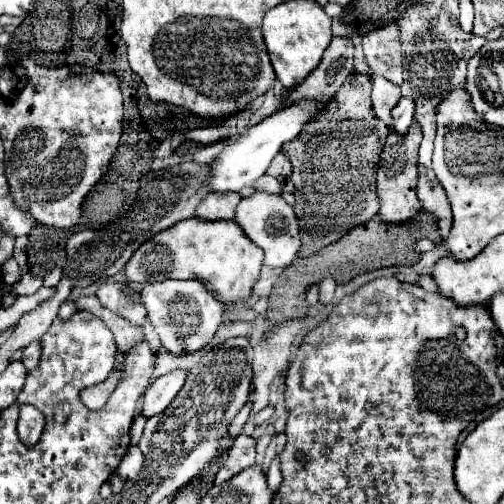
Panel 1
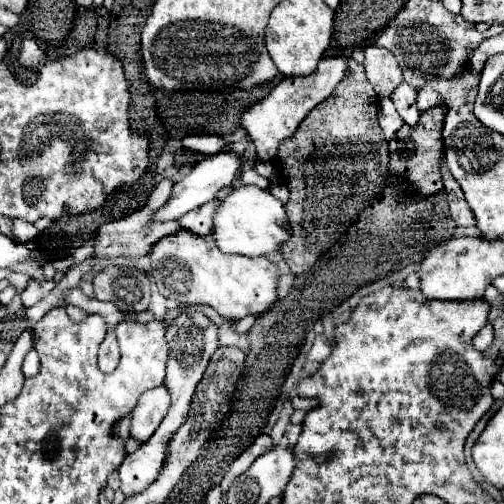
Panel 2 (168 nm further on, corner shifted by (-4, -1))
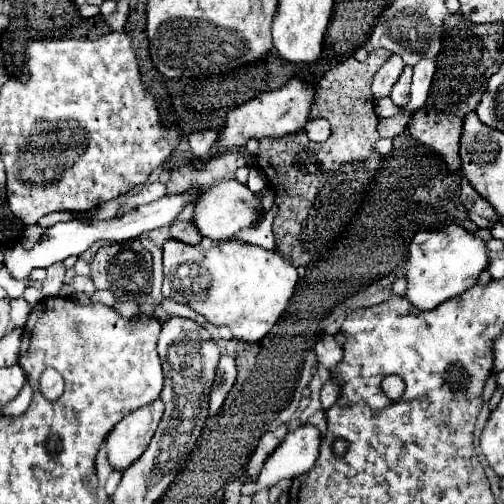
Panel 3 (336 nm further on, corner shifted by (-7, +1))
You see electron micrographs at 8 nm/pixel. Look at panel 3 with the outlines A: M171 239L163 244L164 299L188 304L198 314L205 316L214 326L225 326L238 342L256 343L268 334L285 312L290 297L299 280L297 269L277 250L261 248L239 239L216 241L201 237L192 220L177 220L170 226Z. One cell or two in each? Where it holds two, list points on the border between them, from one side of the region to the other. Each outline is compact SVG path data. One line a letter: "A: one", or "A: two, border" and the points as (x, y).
A: two, border (202, 237), (198, 243), (194, 244), (185, 243), (180, 239), (171, 239)

